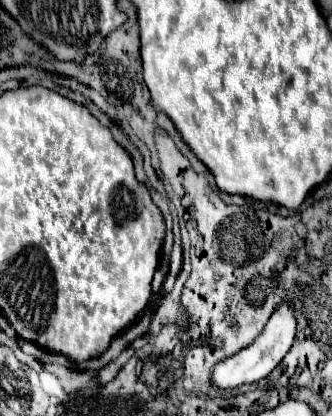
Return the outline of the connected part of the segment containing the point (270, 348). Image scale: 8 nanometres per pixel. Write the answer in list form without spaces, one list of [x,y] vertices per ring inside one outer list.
[[[285,299],[277,307],[277,311],[271,315],[267,327],[255,339],[255,343],[251,343],[247,349],[243,349],[237,355],[215,365],[215,369],[211,373],[211,385],[221,391],[227,391],[227,389],[235,389],[245,383],[257,383],[257,381],[265,379],[281,363],[281,359],[289,353],[289,349],[295,341],[295,331],[297,331],[297,309],[289,299]]]

